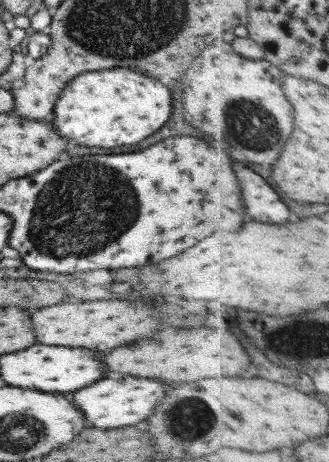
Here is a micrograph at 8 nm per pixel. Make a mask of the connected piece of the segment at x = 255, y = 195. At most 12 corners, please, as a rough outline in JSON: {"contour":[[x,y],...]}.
{"contour":[[239,170],[243,204],[259,222],[283,222],[287,204],[265,178]]}

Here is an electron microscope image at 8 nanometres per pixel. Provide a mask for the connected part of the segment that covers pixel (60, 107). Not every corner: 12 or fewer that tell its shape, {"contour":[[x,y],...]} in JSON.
{"contour":[[127,68],[83,72],[53,126],[85,148],[137,144],[169,118],[169,90]]}

